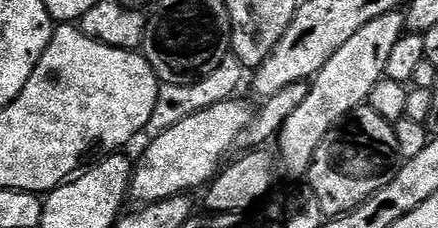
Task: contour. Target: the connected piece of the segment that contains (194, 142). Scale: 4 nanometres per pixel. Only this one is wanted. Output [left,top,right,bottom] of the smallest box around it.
[129,99,254,206]

